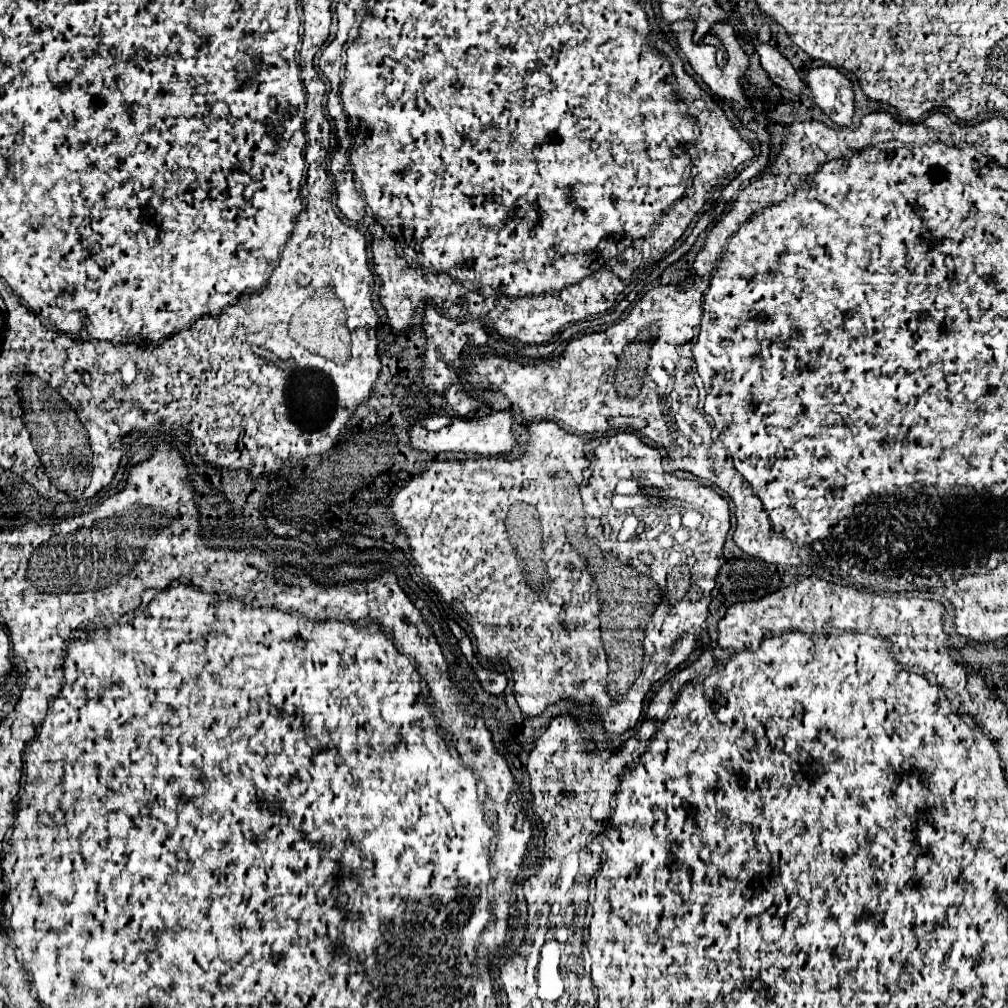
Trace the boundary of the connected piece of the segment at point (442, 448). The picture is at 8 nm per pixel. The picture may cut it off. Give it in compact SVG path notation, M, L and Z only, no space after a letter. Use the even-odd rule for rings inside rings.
M494 412L486 416L474 416L474 418L452 418L452 422L438 432L428 432L420 428L418 424L408 428L408 444L418 450L418 452L472 452L472 454L482 454L482 456L498 456L506 454L514 446L514 436L510 432L512 428L512 414L510 412Z

